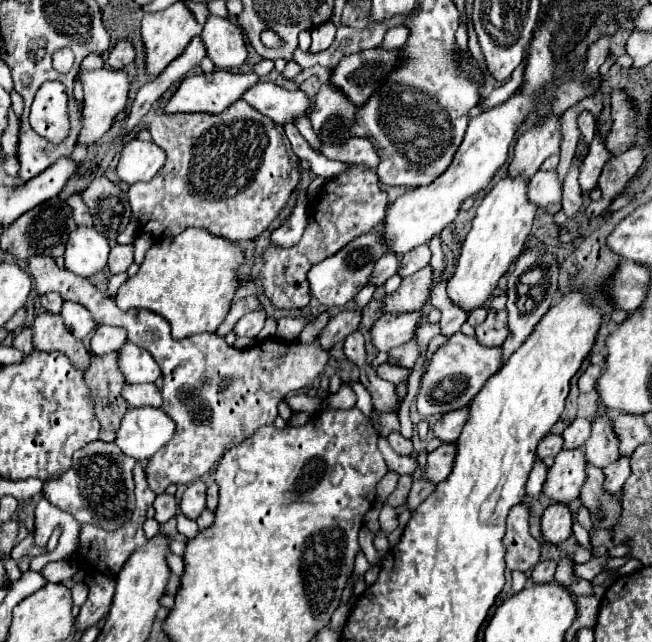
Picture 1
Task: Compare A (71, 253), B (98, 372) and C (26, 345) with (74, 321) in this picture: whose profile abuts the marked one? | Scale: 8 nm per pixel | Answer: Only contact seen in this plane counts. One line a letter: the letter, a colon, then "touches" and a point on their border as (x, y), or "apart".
A: apart
B: apart
C: apart

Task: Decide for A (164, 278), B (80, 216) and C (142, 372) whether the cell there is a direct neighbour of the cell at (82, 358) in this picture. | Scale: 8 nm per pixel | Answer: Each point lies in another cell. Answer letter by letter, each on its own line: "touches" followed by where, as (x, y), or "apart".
A: apart
B: apart
C: apart

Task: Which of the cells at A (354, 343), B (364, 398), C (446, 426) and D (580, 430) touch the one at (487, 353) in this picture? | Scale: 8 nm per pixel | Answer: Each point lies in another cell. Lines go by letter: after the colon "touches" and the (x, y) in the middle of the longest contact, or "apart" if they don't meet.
A: apart
B: apart
C: touches (453, 409)
D: apart

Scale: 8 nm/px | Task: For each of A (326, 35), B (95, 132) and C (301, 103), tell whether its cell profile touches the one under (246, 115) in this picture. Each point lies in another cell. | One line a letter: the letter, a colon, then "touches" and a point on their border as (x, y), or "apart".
A: apart
B: apart
C: touches (262, 113)

